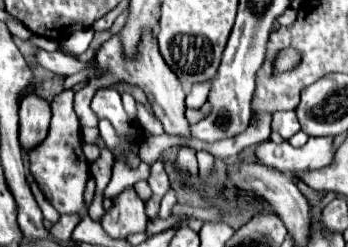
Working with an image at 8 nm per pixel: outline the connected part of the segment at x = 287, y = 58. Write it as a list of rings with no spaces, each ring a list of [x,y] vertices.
[[[283,50],[277,60],[275,60],[275,70],[277,72],[283,72],[283,70],[289,70],[293,68],[295,64],[299,62],[299,54],[295,50]]]

